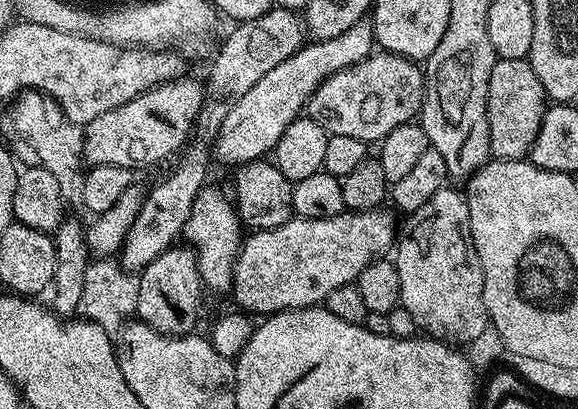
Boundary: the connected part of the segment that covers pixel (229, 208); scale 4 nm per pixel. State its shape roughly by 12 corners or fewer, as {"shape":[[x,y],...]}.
{"shape":[[205,185],[183,237],[200,280],[231,291],[242,223],[229,195]]}

